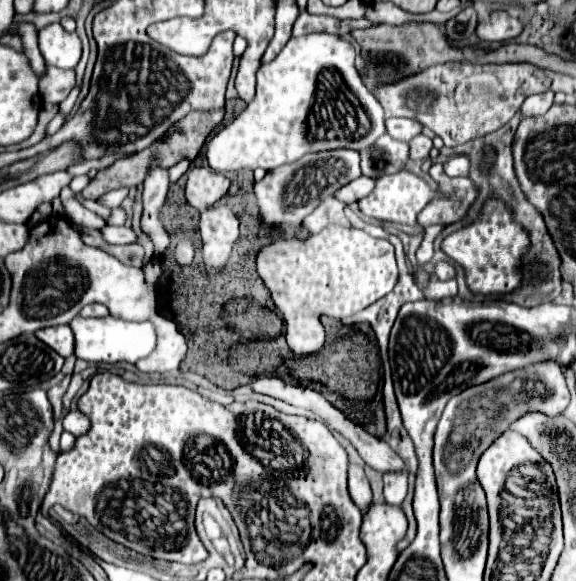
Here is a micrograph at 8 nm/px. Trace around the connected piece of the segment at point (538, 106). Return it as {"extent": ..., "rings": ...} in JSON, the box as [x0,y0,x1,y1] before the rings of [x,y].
{"extent":[520,90,554,116],"rings":[[[548,90],[548,92],[542,92],[542,94],[536,94],[536,96],[528,96],[520,108],[522,116],[540,116],[544,114],[550,106],[554,104],[554,92]]]}

